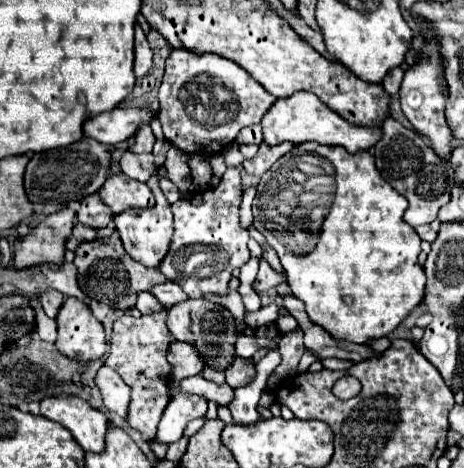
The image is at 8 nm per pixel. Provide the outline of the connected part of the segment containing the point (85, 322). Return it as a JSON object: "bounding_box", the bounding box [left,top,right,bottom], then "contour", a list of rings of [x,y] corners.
{"bounding_box":[57,298,105,360],"contour":[[[65,298],[57,314],[57,350],[75,360],[95,360],[105,354],[105,330],[85,302]]]}

